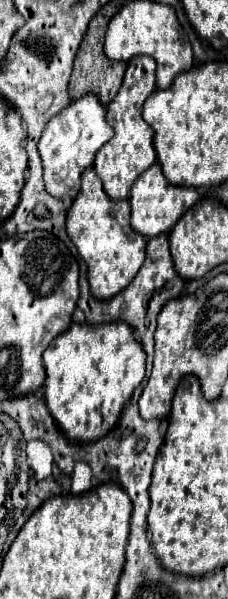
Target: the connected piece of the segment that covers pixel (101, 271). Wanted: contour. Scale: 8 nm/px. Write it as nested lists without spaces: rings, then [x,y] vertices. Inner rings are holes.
[[[87,168],[81,174],[81,190],[67,212],[67,234],[89,268],[87,278],[91,294],[99,300],[107,300],[119,294],[135,278],[145,260],[145,236],[133,232],[131,228],[129,202],[111,200],[103,192],[101,180],[93,168]]]

